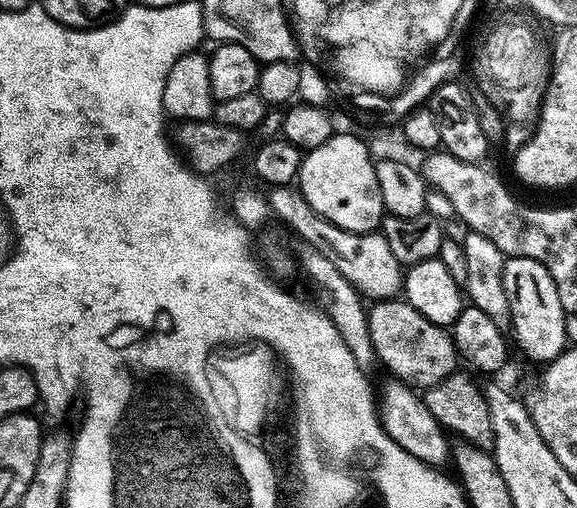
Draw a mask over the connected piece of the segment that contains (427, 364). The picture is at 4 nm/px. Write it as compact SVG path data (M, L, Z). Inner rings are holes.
M403 298L377 300L368 308L370 342L374 342L377 361L393 372L395 379L413 390L427 390L442 382L458 368L456 343L447 327L422 318Z

